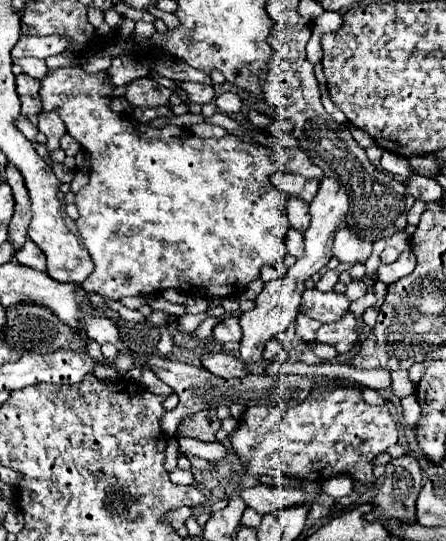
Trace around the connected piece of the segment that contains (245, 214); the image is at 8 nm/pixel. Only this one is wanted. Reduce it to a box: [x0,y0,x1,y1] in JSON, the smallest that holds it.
[39,66,325,300]

